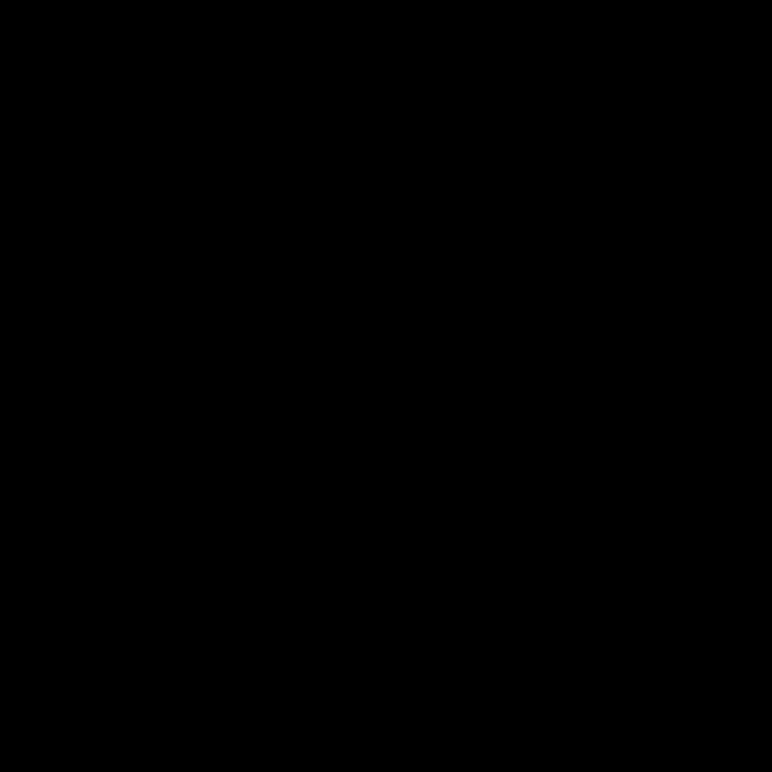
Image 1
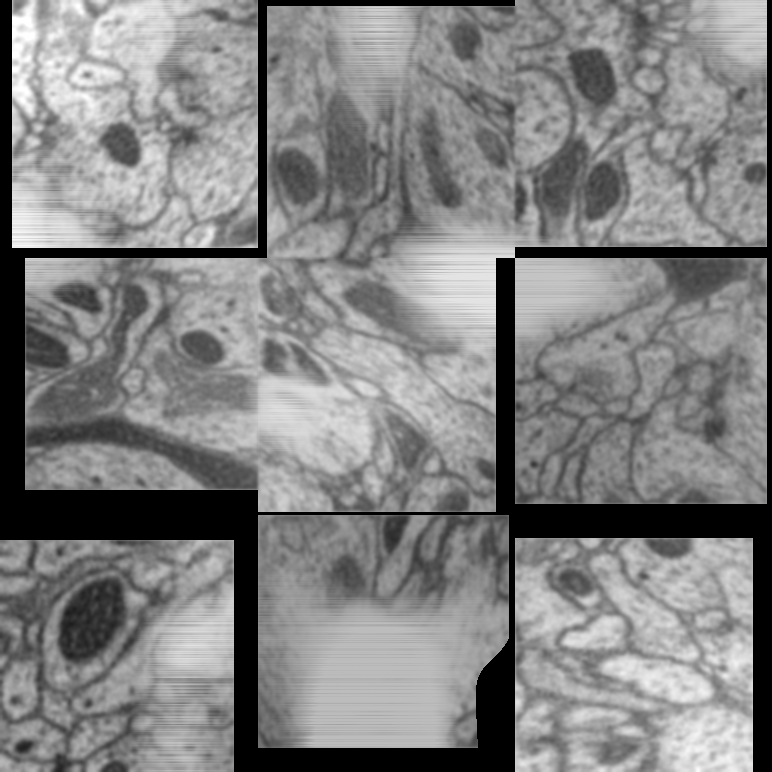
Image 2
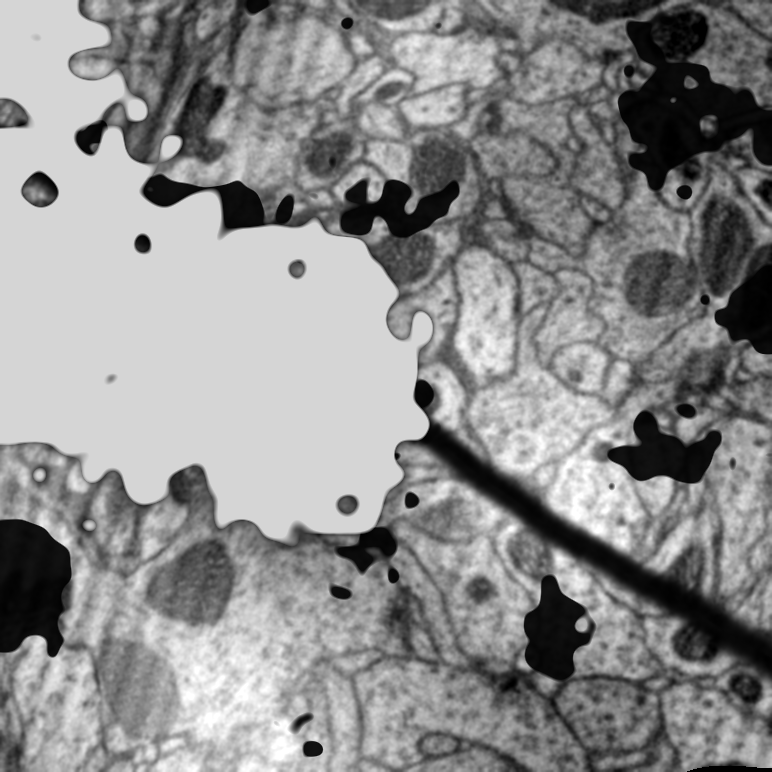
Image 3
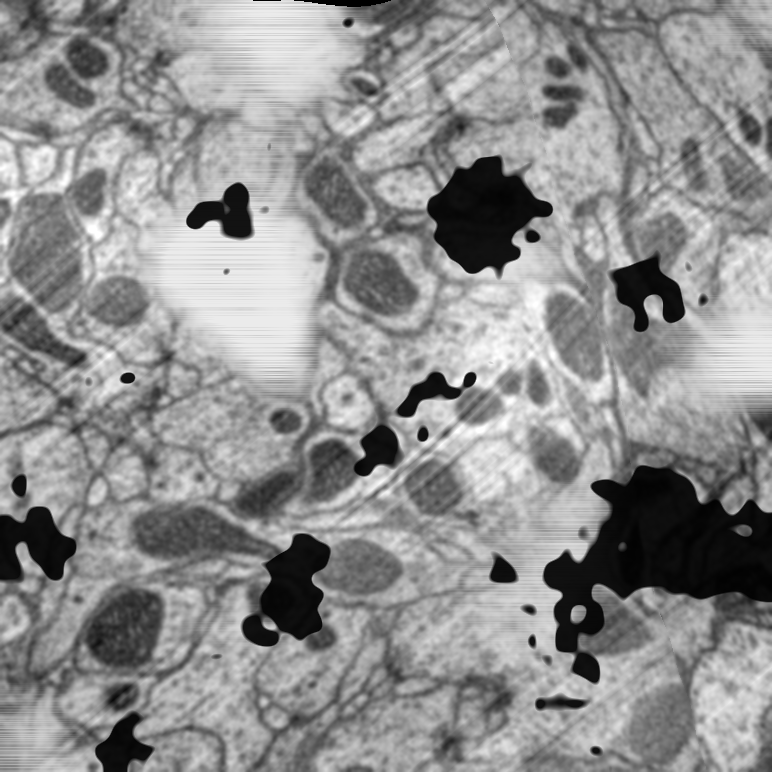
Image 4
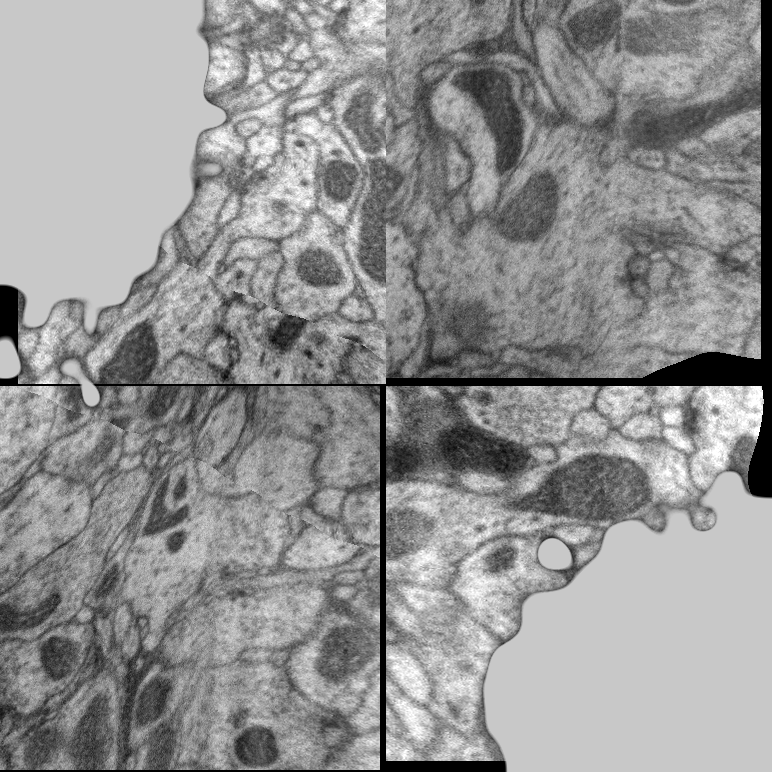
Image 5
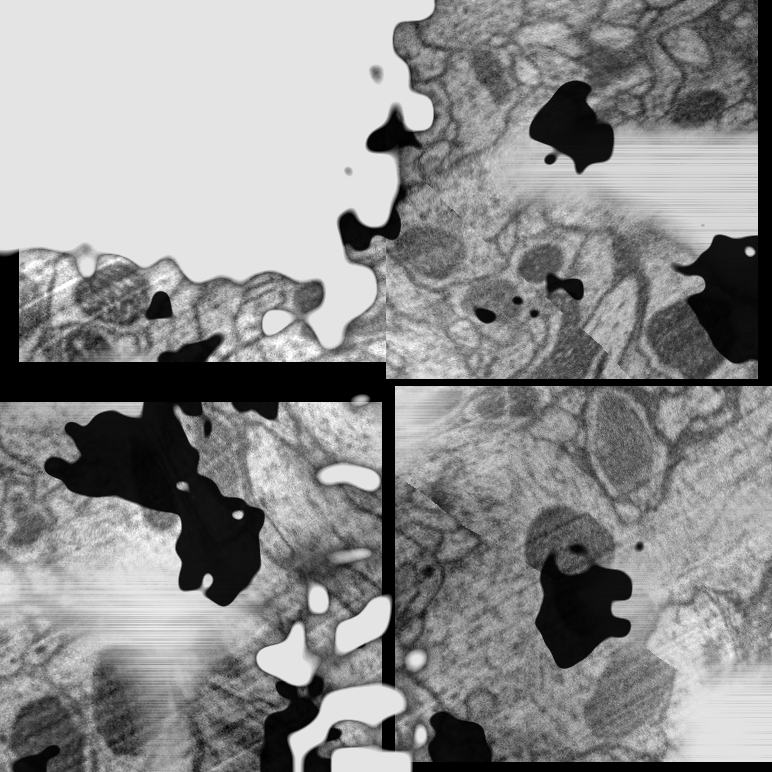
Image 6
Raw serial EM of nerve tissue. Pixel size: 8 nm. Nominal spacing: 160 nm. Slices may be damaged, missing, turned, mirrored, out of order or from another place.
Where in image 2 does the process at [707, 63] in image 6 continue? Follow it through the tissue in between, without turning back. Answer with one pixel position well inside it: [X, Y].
[603, 636]

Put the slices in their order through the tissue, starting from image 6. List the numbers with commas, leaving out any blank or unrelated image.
6, 3, 4, 5, 2

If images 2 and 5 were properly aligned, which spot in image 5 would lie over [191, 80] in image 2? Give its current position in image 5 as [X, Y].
[222, 316]

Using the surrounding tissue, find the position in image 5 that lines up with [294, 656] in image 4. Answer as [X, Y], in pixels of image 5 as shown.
[468, 628]

